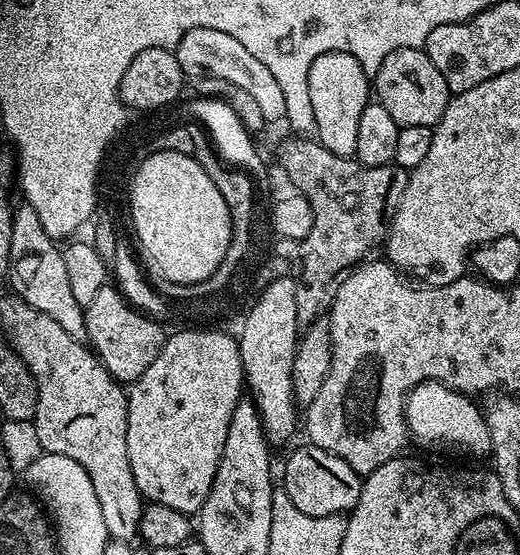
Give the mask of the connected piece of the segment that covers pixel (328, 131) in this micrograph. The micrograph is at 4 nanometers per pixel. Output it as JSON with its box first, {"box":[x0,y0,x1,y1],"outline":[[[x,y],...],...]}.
{"box":[308,52,372,156],"outline":[[[329,52],[317,56],[308,70],[308,98],[312,102],[316,139],[332,154],[354,156],[360,114],[372,100],[372,80],[362,69],[357,56],[347,52]]]}

